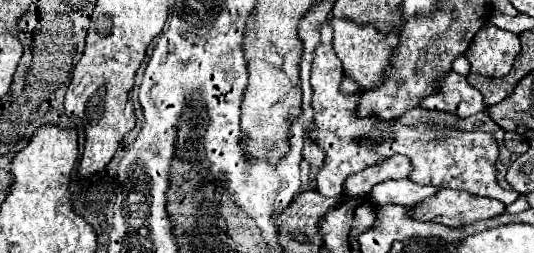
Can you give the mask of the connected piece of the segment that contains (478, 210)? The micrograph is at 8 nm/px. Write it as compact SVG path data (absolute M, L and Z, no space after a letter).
M440 189L428 201L418 203L410 211L410 215L418 221L438 221L458 229L474 221L492 219L496 215L502 215L504 211L506 211L506 205L502 205L496 199L478 197L468 191Z

